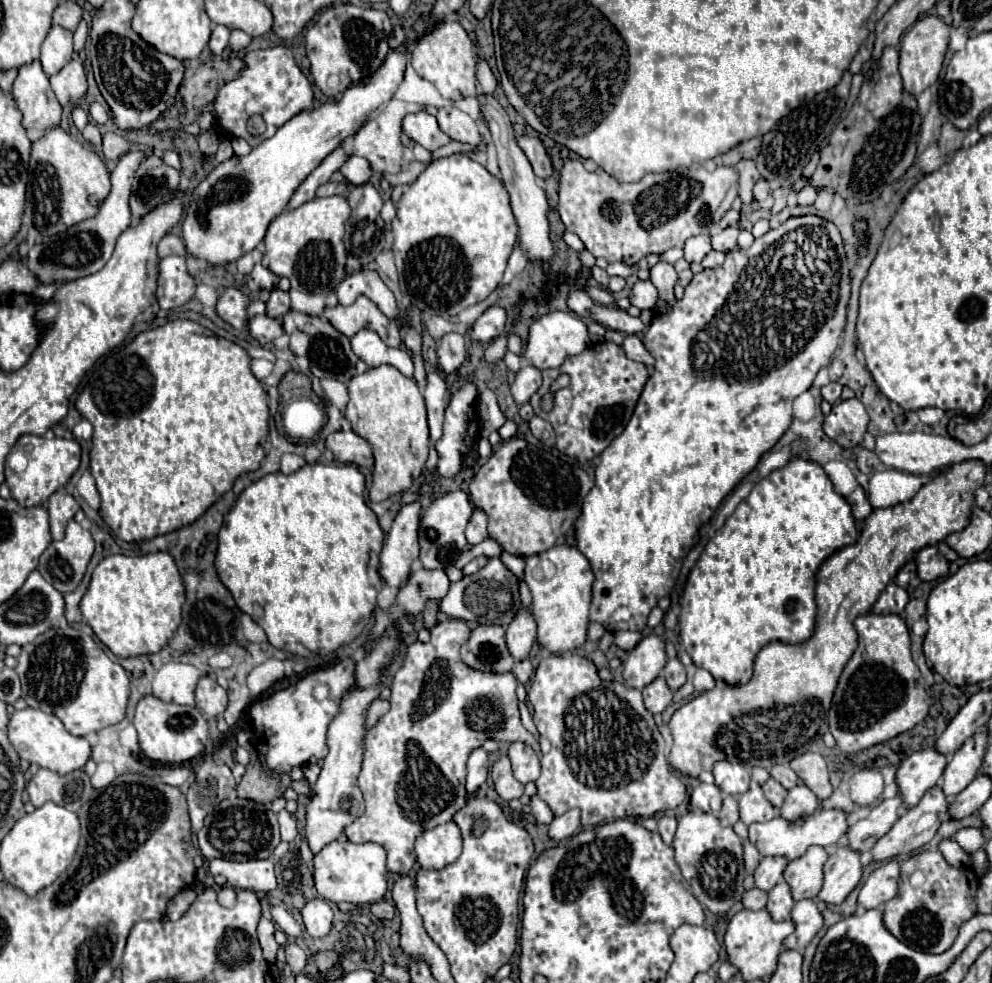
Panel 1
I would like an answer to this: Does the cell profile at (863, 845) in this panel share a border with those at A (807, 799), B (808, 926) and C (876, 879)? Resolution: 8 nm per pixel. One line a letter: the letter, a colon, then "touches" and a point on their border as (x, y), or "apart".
A: apart
B: apart
C: apart

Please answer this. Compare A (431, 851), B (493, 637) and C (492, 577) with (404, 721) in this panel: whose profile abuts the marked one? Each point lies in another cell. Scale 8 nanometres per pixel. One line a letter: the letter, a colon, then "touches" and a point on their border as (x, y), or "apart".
A: touches (421, 834)
B: touches (475, 668)
C: touches (454, 618)

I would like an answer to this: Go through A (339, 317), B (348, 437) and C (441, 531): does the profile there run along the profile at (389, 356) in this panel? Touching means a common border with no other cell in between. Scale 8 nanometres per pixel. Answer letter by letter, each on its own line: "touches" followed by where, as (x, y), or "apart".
A: touches (379, 337)
B: apart
C: apart

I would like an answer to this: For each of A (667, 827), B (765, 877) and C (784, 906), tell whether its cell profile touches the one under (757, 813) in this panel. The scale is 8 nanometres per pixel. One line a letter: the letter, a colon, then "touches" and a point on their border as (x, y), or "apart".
A: apart
B: apart
C: apart

